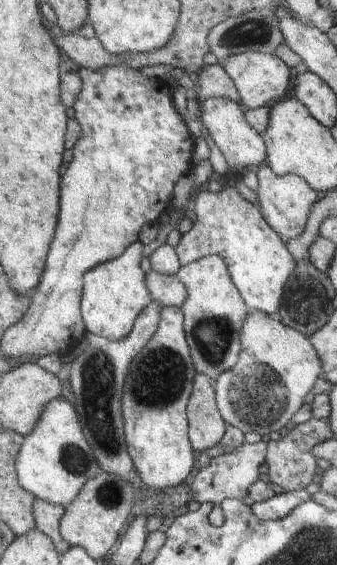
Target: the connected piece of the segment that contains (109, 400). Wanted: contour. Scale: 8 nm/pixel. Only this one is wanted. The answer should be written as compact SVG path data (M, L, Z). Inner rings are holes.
M154 300L135 324L134 332L126 339L109 340L105 336L97 336L89 332L89 346L71 362L72 376L70 381L77 397L76 410L82 420L87 440L94 447L95 454L101 462L102 471L119 474L125 482L133 480L137 466L129 452L125 434L125 416L123 416L123 394L129 378L131 364L147 348L147 344L157 335L163 314L163 304Z

